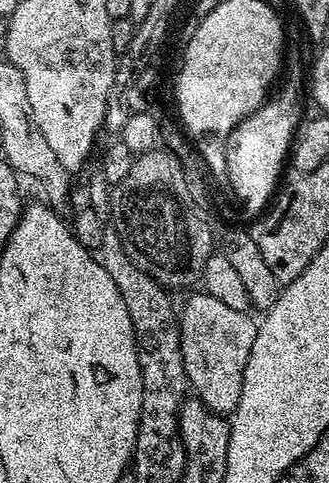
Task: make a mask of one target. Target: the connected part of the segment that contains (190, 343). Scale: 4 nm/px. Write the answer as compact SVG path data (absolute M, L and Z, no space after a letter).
M206 293L192 295L178 311L180 348L184 371L195 398L200 399L218 415L231 416L242 397L242 381L250 349L254 345L257 324L251 314L230 309L218 297Z

